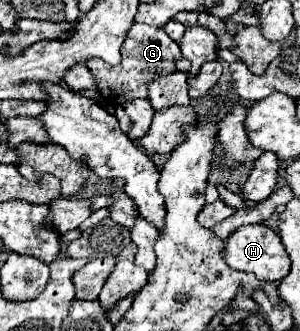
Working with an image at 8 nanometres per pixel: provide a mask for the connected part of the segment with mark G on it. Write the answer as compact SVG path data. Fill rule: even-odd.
M134 24L122 46L122 62L118 66L110 66L98 58L92 58L92 62L86 62L86 66L94 74L102 98L108 104L120 104L132 98L148 98L148 84L160 76L172 74L180 58L182 58L180 46L162 28L154 28L148 24Z

